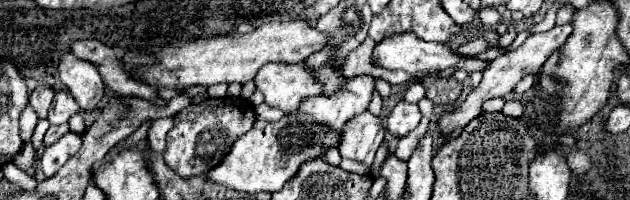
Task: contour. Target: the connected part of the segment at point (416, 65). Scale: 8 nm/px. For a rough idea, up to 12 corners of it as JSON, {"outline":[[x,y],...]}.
{"outline":[[414,32],[374,46],[372,64],[412,76],[450,66],[470,72],[488,62],[456,56]]}

